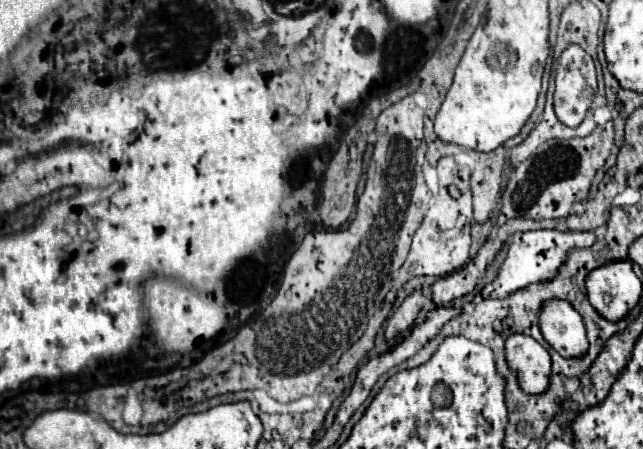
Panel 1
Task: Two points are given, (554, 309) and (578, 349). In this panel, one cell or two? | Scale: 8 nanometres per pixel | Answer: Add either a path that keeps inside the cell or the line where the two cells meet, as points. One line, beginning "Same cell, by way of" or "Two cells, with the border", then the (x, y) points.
Same cell, by way of (571, 331)

